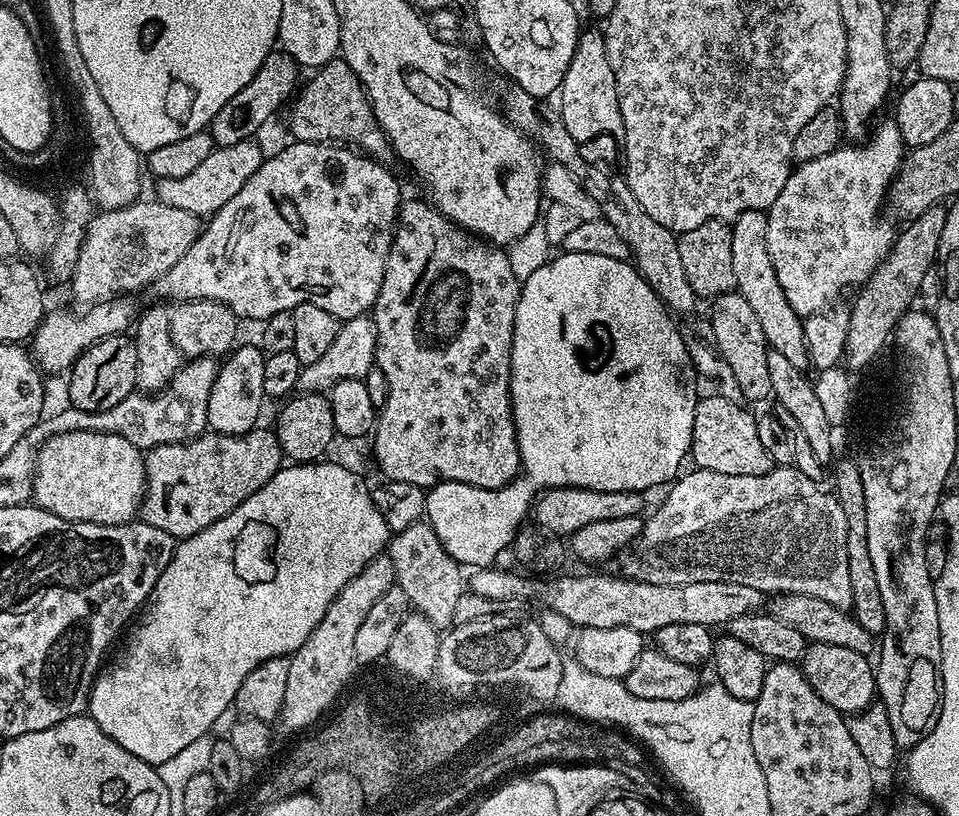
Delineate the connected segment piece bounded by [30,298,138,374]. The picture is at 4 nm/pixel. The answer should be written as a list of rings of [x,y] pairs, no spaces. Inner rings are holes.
[[[117,298],[104,300],[101,304],[94,304],[83,309],[79,316],[76,312],[52,312],[45,315],[38,330],[30,341],[30,355],[36,361],[41,373],[67,373],[74,361],[90,347],[107,336],[119,336],[127,333],[133,327],[138,316],[138,308],[131,304],[131,299]]]

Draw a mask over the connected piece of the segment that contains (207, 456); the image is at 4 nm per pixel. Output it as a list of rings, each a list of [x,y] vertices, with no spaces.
[[[263,426],[253,428],[246,436],[227,436],[208,430],[182,444],[160,444],[144,456],[146,487],[142,505],[143,523],[158,530],[166,530],[166,534],[173,538],[198,534],[246,502],[250,494],[262,490],[262,486],[266,486],[266,482],[270,482],[270,478],[274,478],[274,474],[280,471],[284,459],[275,431]]]

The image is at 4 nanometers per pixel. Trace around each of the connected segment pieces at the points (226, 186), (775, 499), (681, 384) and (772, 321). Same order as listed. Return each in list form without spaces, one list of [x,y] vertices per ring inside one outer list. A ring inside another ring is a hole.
[[[251,139],[234,146],[213,147],[210,158],[205,158],[191,174],[186,174],[183,178],[156,180],[155,199],[166,206],[178,206],[178,210],[190,210],[190,214],[210,218],[215,212],[222,210],[222,206],[226,206],[226,202],[230,202],[230,198],[234,198],[234,194],[238,194],[238,190],[242,190],[246,182],[250,182],[252,175],[264,163],[266,152],[256,143],[255,139]]]
[[[776,466],[773,467],[771,472],[767,472],[766,474],[762,474],[761,476],[735,476],[734,474],[718,474],[717,472],[706,470],[705,468],[696,468],[695,470],[691,471],[692,472],[688,473],[686,473],[687,471],[685,471],[683,475],[681,475],[679,479],[677,479],[675,483],[673,483],[671,487],[667,489],[667,491],[669,490],[668,497],[666,497],[665,500],[657,506],[656,513],[654,513],[652,517],[649,515],[647,519],[645,519],[644,533],[642,533],[638,537],[638,539],[631,545],[631,547],[629,547],[627,551],[623,553],[623,575],[625,577],[634,580],[645,580],[646,582],[650,582],[651,584],[689,584],[690,582],[722,582],[723,580],[725,580],[726,582],[734,582],[735,584],[741,584],[742,586],[754,586],[758,589],[758,591],[765,594],[779,594],[781,592],[810,594],[814,598],[822,598],[822,602],[830,602],[834,606],[838,606],[839,608],[843,608],[845,610],[851,609],[852,599],[850,598],[850,569],[848,564],[846,563],[846,514],[842,514],[842,506],[838,502],[836,495],[829,491],[829,489],[827,492],[826,489],[820,488],[824,486],[821,486],[815,480],[806,478],[806,474],[802,474],[800,471],[798,471],[797,468],[795,468],[795,466]]]
[[[561,251],[553,255],[547,264],[538,266],[530,278],[520,285],[520,297],[514,314],[514,334],[512,335],[512,419],[516,421],[516,441],[520,447],[522,474],[500,488],[475,488],[469,484],[450,482],[434,484],[426,492],[426,520],[441,540],[450,558],[469,569],[486,568],[497,563],[496,555],[513,543],[517,532],[529,519],[534,501],[541,490],[550,488],[585,488],[603,492],[647,493],[647,488],[667,485],[677,479],[681,471],[680,463],[689,459],[694,434],[694,410],[698,393],[692,389],[694,367],[684,344],[684,333],[674,321],[673,313],[665,308],[658,294],[636,271],[628,260],[606,258],[606,254],[574,254]]]
[[[746,210],[731,221],[732,241],[730,250],[734,253],[735,291],[750,302],[754,314],[758,314],[758,322],[762,322],[762,334],[766,334],[769,349],[778,354],[786,354],[794,366],[807,369],[808,347],[804,337],[804,320],[796,313],[794,306],[786,298],[782,286],[778,282],[778,274],[774,272],[774,262],[770,258],[770,250],[766,242],[768,229],[768,213],[764,210]]]

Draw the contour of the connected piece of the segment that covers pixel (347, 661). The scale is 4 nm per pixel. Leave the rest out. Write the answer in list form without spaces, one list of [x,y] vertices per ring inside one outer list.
[[[386,554],[375,556],[330,602],[330,610],[314,626],[310,638],[302,642],[297,652],[288,660],[288,677],[286,678],[286,698],[282,702],[282,710],[278,717],[288,732],[296,732],[299,728],[308,728],[336,699],[340,691],[348,684],[352,676],[352,668],[357,667],[354,658],[354,638],[362,626],[362,618],[370,611],[370,606],[386,594],[396,583],[394,564]]]

